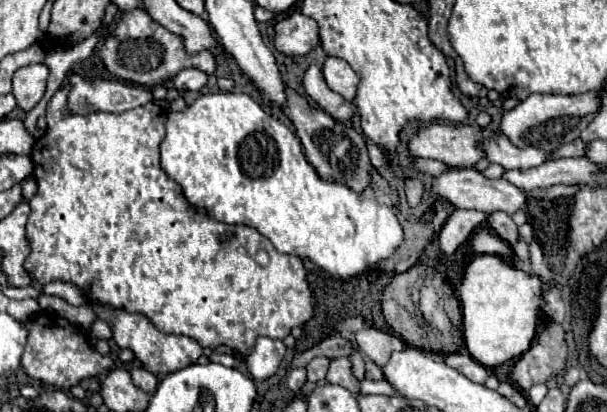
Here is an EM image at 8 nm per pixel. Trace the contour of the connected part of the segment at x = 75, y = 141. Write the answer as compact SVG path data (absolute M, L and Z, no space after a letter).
M63 86L49 100L47 132L31 152L39 190L29 200L31 256L27 270L41 286L57 278L71 282L81 288L89 302L141 312L165 334L189 336L205 348L225 344L241 356L253 348L259 336L285 338L291 328L303 326L313 316L311 290L301 258L279 254L251 226L229 226L199 214L189 206L179 184L161 170L159 144L167 120L161 106L149 102L147 110L71 116L65 110L67 92L69 86Z

